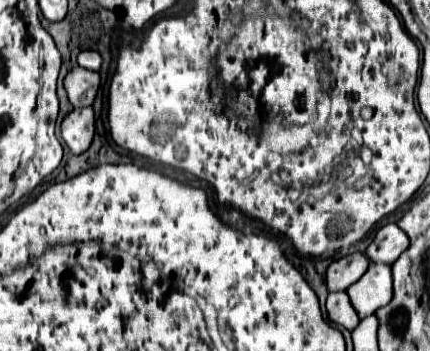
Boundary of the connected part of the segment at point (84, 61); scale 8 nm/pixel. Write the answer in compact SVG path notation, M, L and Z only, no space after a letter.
M81 51L77 55L77 65L85 67L85 69L99 71L99 67L101 67L101 55L97 51Z

